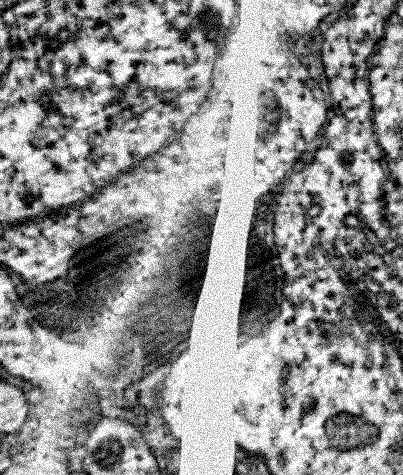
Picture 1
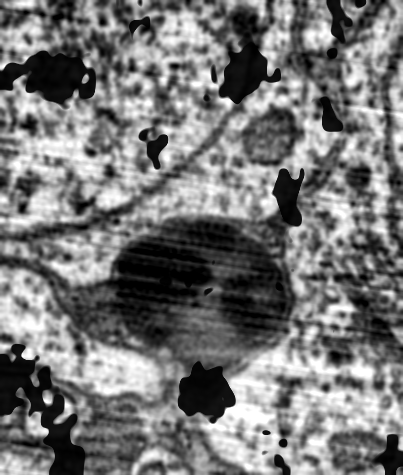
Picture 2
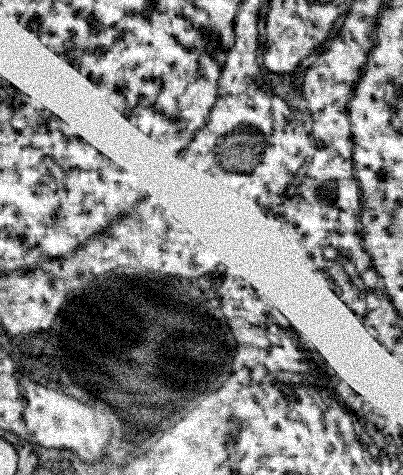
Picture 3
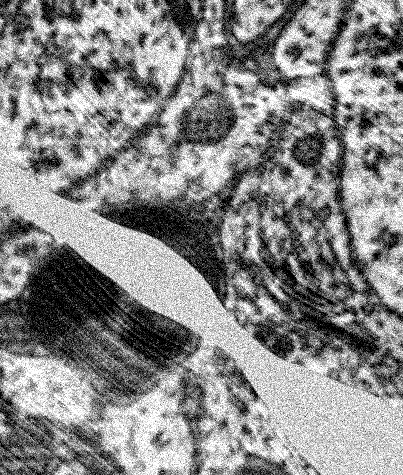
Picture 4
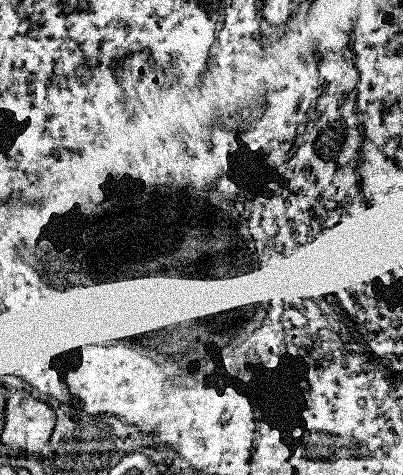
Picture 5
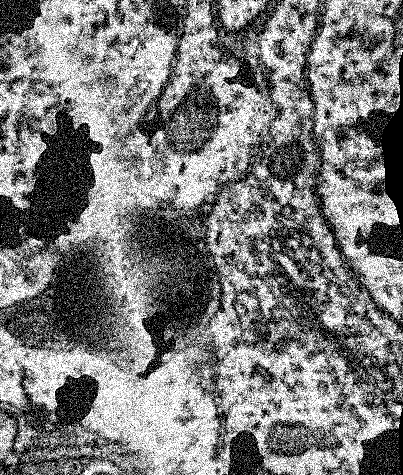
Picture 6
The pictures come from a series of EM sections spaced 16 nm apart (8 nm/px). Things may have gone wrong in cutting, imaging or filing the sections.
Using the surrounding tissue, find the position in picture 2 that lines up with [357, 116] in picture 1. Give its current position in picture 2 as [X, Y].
[373, 135]

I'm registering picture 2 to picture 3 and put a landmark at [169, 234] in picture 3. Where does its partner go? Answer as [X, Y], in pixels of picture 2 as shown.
[230, 182]

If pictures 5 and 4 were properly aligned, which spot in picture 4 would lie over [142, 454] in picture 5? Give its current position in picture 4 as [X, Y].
[78, 464]

